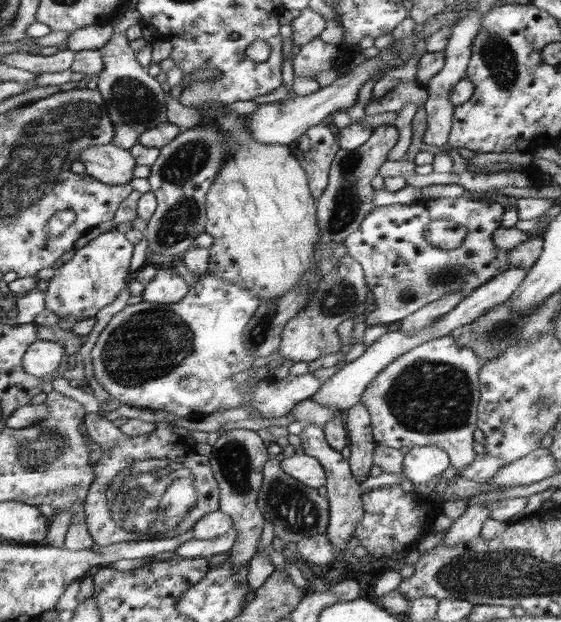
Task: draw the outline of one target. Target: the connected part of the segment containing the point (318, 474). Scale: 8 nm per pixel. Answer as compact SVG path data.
M295 453L291 457L281 459L280 467L284 473L308 487L318 489L326 483L324 466L311 455Z

